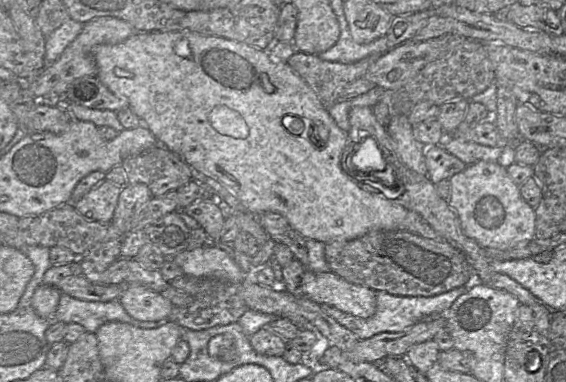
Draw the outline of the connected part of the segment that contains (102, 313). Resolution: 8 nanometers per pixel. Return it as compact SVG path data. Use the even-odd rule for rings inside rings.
M61 294L53 317L53 322L78 323L90 333L95 333L100 326L112 321L128 323L144 329L154 329L163 323L139 321L132 318L119 300L107 302L85 301L66 294Z

